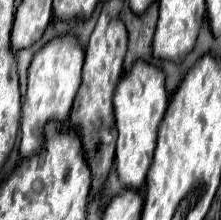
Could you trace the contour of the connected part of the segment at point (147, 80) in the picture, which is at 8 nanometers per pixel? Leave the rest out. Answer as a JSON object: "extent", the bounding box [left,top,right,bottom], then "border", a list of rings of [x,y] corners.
{"extent":[114,60,168,190],"border":[[[142,60],[134,64],[130,74],[124,74],[114,94],[114,114],[118,128],[116,172],[126,188],[138,190],[146,182],[146,172],[154,158],[158,126],[168,108],[168,94],[164,88],[164,72]]]}

